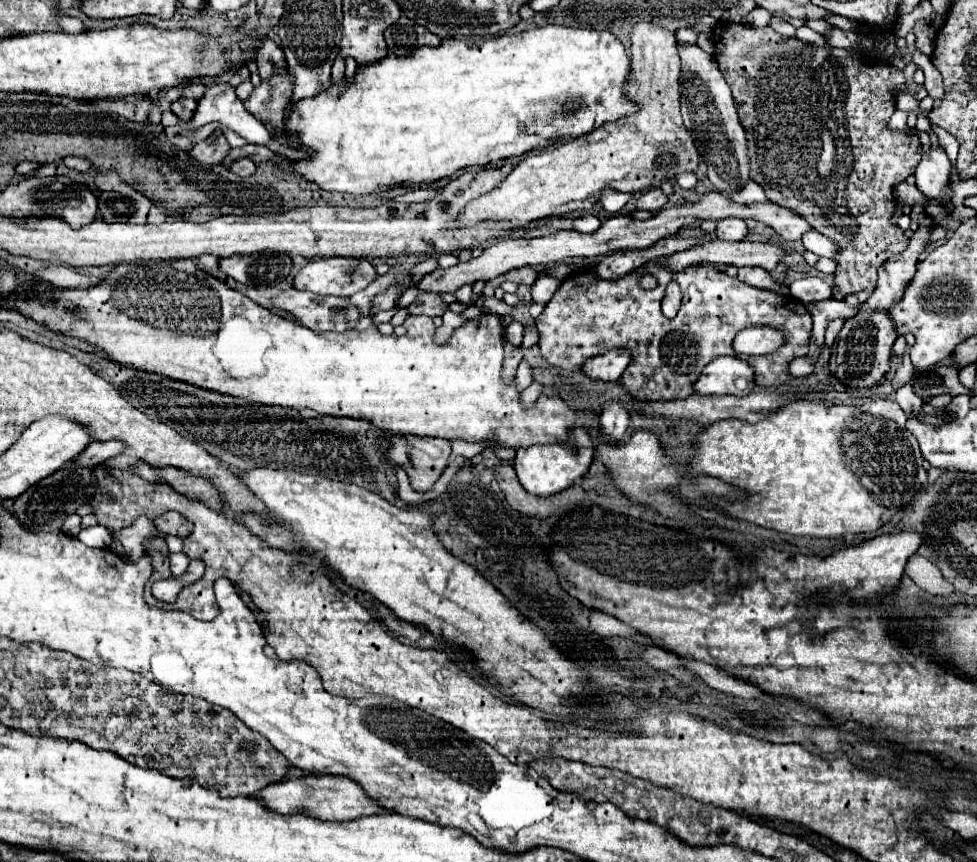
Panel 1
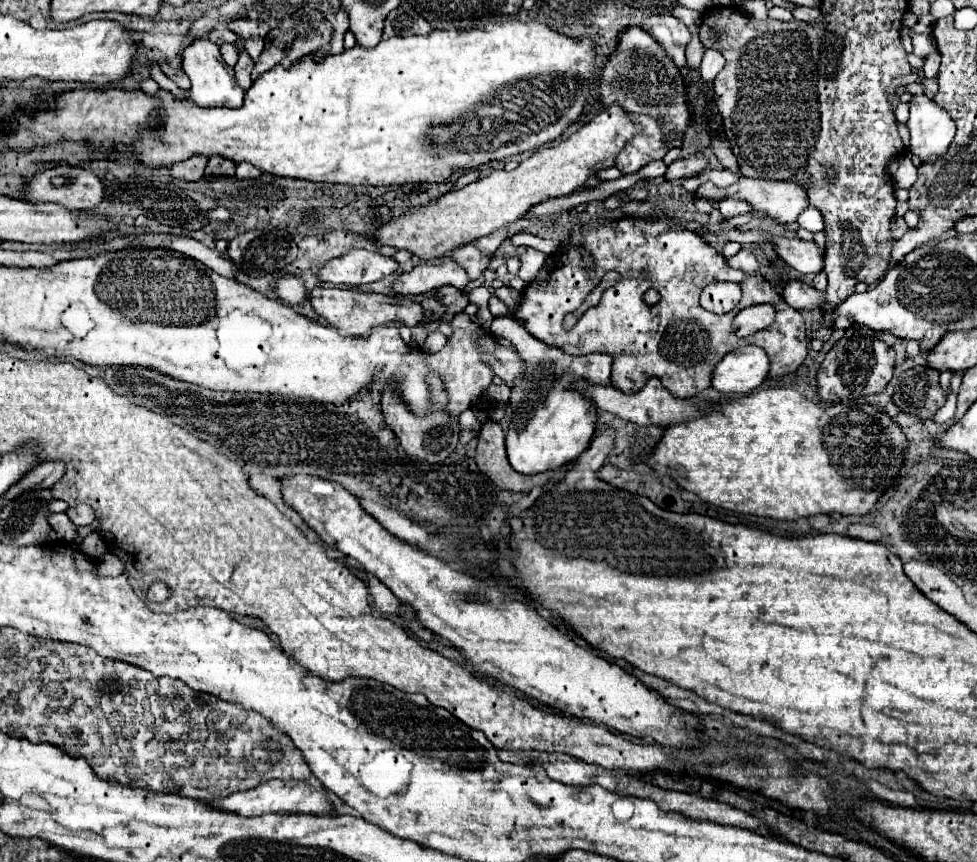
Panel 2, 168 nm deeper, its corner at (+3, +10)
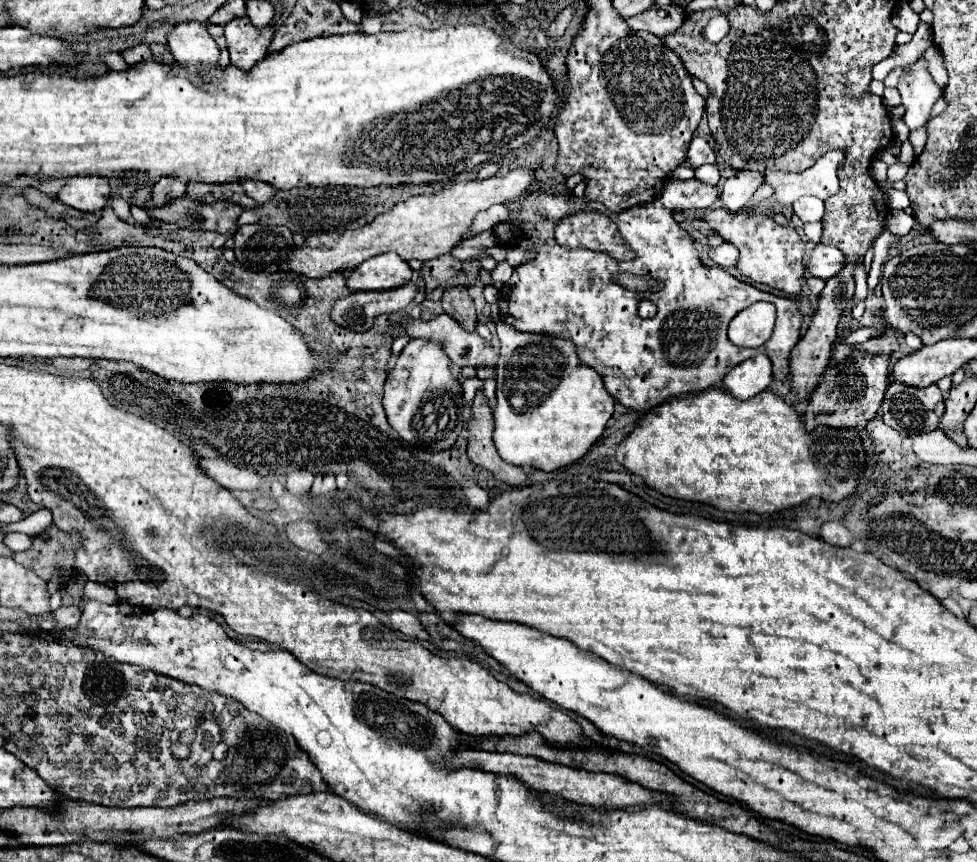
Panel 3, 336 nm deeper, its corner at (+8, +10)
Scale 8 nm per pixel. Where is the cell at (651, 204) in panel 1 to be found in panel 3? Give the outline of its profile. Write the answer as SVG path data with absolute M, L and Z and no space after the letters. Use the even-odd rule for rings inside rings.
M695 136L691 146L689 146L689 154L687 154L687 162L693 168L699 168L703 164L715 164L715 152L709 146L709 142L701 136Z

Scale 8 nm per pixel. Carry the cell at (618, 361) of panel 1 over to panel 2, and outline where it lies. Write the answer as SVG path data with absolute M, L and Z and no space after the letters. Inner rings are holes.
M512 316L494 318L490 332L496 338L510 340L518 350L520 358L526 362L526 368L524 368L526 376L522 378L522 382L518 382L512 388L512 396L510 396L512 406L520 406L518 412L512 414L510 428L506 434L506 450L508 450L508 460L512 468L520 474L534 476L576 460L590 446L594 426L596 426L596 406L586 396L578 396L570 392L570 388L566 386L568 380L564 380L564 372L574 362L590 364L590 380L596 384L608 384L610 370L614 364L612 356L600 354L600 352L592 352L586 356L570 356L558 348L552 348L536 340Z

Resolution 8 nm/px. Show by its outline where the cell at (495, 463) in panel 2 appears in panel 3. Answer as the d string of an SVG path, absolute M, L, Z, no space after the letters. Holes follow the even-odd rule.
M483 388L477 390L471 404L471 418L467 422L467 456L473 464L487 468L495 478L519 486L527 480L527 472L521 466L513 466L499 458L497 448L493 446L493 416L489 400L483 394Z

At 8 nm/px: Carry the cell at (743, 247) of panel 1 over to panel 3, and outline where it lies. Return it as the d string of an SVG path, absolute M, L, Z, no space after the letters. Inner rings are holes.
M817 244L815 250L809 256L809 270L813 276L829 280L829 276L835 276L845 266L845 254L833 246Z

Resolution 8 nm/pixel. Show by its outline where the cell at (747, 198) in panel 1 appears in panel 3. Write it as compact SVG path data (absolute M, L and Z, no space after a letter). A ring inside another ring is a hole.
M717 164L701 166L701 168L695 170L695 178L701 180L701 182L705 182L705 184L713 184L713 186L717 186L717 182L719 182L719 178L721 178L721 174L719 174L719 166L717 166Z

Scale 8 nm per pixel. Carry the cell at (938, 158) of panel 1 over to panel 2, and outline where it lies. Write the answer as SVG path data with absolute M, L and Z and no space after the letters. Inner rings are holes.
M914 96L910 100L910 152L920 158L920 162L934 162L948 150L956 124L926 96Z

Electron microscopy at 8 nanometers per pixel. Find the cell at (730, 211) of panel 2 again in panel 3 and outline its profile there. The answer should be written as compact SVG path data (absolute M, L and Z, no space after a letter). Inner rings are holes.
M741 170L735 176L727 178L721 190L721 202L725 204L727 210L739 212L747 206L755 190L763 184L763 174L761 172L749 172Z

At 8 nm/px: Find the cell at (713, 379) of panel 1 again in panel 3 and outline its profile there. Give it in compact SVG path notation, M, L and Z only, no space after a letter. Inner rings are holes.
M757 354L741 362L737 368L731 368L723 378L723 386L739 400L747 400L767 390L773 380L771 360L765 354Z

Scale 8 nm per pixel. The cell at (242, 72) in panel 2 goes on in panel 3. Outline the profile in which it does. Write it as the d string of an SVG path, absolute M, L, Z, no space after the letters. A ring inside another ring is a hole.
M247 16L233 18L225 28L227 50L231 56L231 64L241 70L251 70L259 60L265 58L269 40L273 38L273 28L255 28Z

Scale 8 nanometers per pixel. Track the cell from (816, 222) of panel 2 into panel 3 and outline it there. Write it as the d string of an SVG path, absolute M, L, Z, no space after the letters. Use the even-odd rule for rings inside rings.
M805 196L801 200L795 200L793 208L795 208L795 216L801 222L821 222L823 218L823 202L815 196Z

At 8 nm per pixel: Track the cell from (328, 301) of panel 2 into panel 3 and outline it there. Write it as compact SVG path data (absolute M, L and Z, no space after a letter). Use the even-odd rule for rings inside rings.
M441 314L429 322L413 320L411 324L401 324L399 328L411 338L427 338L427 340L441 342L445 346L447 356L457 366L467 366L467 364L495 366L499 360L499 354L493 346L485 346L483 338L477 332L473 334L465 332L461 324L457 324L447 314Z

